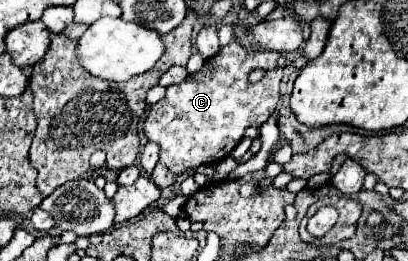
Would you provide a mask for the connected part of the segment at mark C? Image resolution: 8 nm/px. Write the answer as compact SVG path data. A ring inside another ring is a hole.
M233 38L213 58L205 60L199 72L187 76L181 84L167 86L167 96L161 102L151 106L143 124L147 139L160 146L159 160L151 174L151 180L159 188L173 186L177 182L177 176L185 172L187 168L197 168L203 164L217 164L219 160L227 158L231 150L241 142L245 128L249 126L259 128L275 112L277 102L281 98L279 84L283 78L283 70L277 66L277 58L279 58L279 52L275 50L247 50L239 40ZM257 68L265 70L265 76L259 82L251 84L249 74Z

